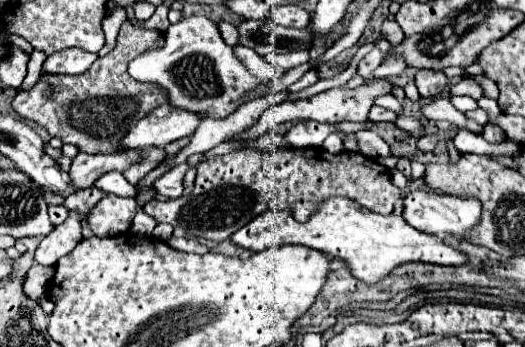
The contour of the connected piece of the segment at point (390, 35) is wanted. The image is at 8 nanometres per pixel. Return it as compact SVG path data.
M388 17L384 23L382 23L382 35L392 43L392 45L398 45L400 41L402 41L402 29L400 29L400 25L392 19L392 17Z

